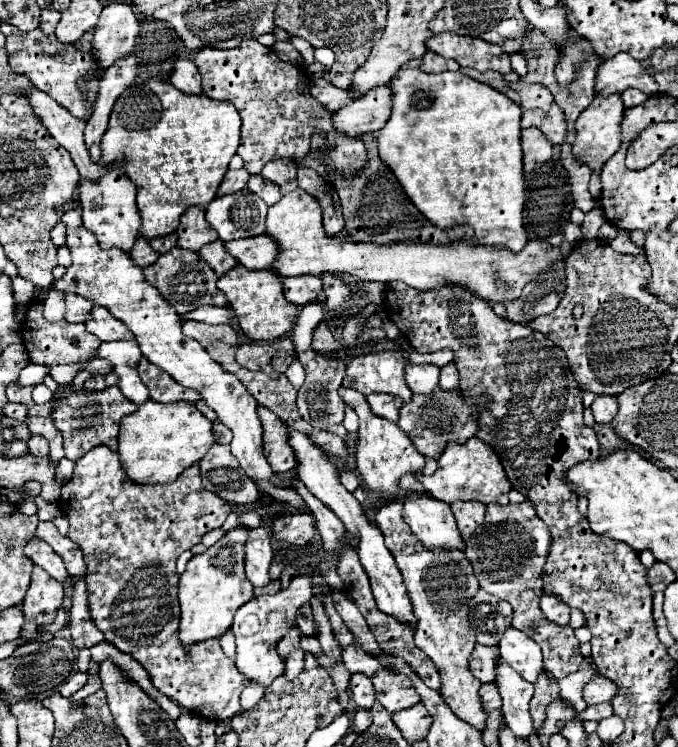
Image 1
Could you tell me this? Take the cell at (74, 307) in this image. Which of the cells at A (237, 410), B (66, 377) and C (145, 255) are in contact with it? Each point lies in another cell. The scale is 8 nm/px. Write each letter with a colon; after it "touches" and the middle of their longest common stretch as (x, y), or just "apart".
A: touches (78, 295)
B: apart
C: apart

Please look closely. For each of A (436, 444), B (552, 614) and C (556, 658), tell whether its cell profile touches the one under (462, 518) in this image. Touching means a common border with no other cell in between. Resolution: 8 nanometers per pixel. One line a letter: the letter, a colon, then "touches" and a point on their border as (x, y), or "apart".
A: apart
B: apart
C: touches (480, 525)

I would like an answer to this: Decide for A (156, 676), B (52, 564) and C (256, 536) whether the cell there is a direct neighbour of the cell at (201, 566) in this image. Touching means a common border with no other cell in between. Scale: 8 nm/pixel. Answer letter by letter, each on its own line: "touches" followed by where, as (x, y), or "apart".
A: touches (178, 623)
B: apart
C: touches (244, 562)

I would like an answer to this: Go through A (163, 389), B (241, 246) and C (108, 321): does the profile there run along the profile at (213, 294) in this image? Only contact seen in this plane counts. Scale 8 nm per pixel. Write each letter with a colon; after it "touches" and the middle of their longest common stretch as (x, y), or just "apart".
A: apart
B: apart
C: apart

